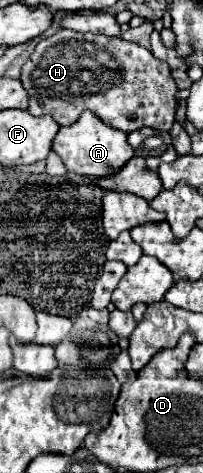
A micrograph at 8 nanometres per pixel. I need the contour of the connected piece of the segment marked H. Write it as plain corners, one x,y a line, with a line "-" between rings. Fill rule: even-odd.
58,30
54,36
38,42
36,50
22,64
20,82
26,88
30,98
28,112
32,116
50,114
60,126
74,124
84,110
92,110
108,126
120,128
124,132
134,132
142,126
150,126
156,130
170,130
176,120
174,94
178,88
168,70
168,64
154,58
150,50
138,44
126,42
118,36
76,34
74,30

